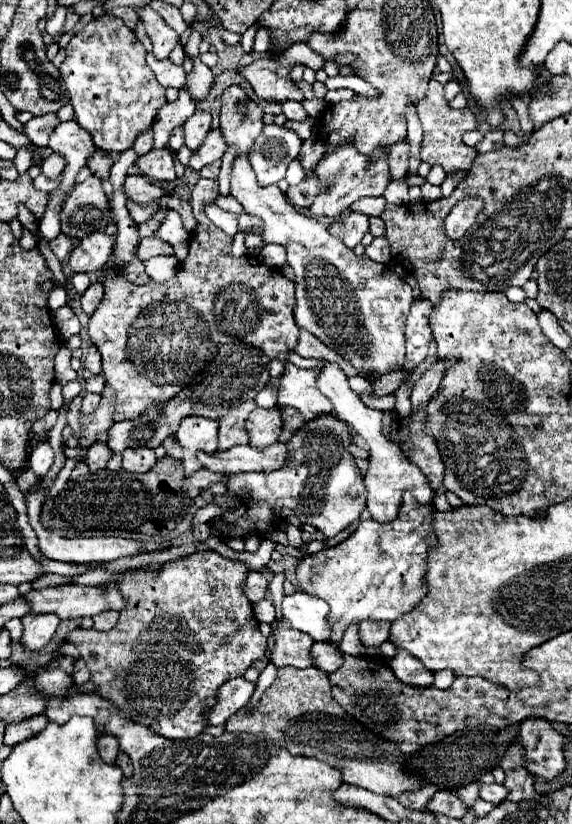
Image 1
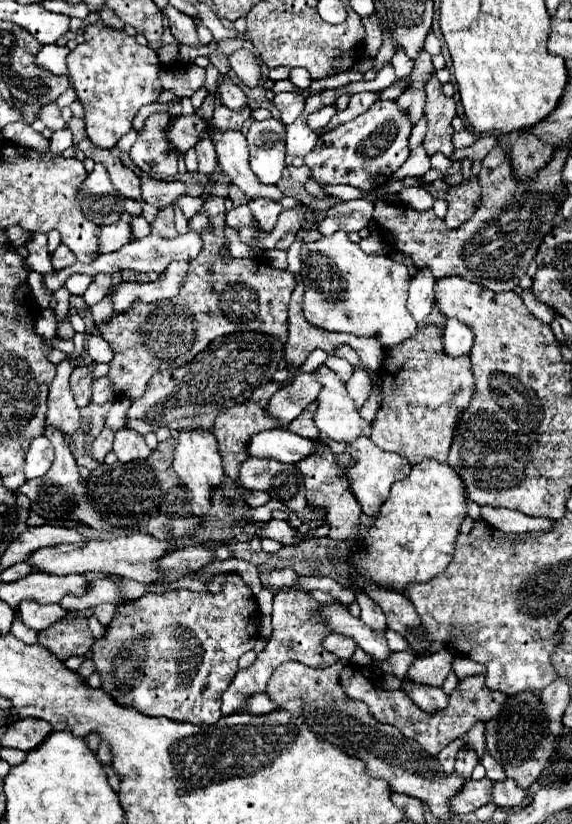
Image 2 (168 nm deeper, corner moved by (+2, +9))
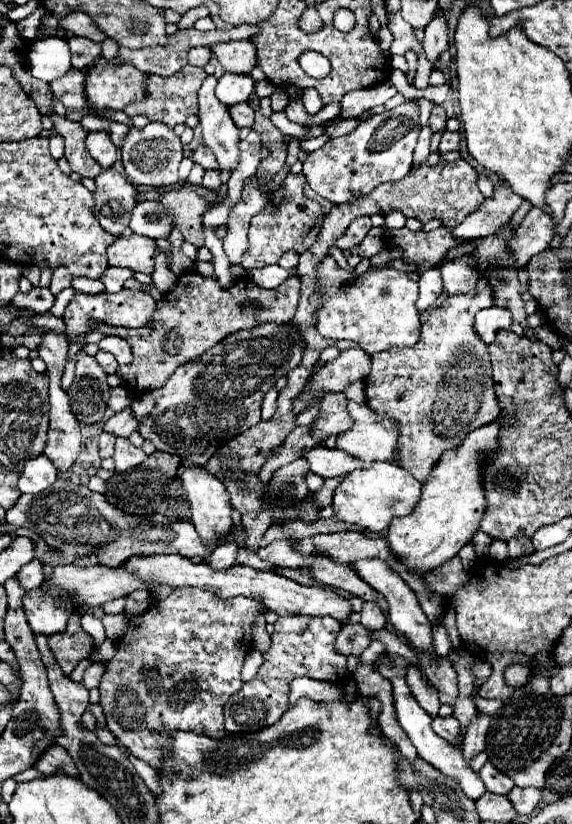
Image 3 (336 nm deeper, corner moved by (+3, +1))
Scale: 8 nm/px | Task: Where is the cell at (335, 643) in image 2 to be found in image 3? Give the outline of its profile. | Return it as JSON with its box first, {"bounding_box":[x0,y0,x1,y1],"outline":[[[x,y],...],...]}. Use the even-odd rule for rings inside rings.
{"bounding_box":[335,625,371,657],"outline":[[[343,625],[335,639],[335,651],[345,657],[349,657],[349,655],[359,657],[371,643],[369,633],[371,631],[361,625]]]}

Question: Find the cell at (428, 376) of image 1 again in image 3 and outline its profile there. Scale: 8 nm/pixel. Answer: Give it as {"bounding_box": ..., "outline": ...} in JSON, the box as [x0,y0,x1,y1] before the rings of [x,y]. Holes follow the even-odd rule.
{"bounding_box":[475,307,513,343],"outline":[[[487,307],[475,315],[475,333],[481,337],[481,341],[493,343],[495,333],[499,329],[509,329],[511,323],[513,323],[513,319],[511,319],[509,309]]]}

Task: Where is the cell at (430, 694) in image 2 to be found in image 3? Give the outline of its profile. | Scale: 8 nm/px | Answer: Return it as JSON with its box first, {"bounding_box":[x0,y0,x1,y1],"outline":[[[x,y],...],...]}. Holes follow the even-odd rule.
{"bounding_box":[433,715,459,743],"outline":[[[437,715],[437,717],[433,717],[433,731],[439,735],[439,737],[443,737],[445,741],[449,741],[449,743],[455,743],[457,741],[457,735],[459,735],[459,721],[455,719],[455,717],[441,717],[441,715]]]}

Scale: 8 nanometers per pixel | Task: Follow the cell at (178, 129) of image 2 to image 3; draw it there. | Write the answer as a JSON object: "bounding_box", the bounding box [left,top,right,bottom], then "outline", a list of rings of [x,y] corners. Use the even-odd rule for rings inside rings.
{"bounding_box":[191,145,219,169],"outline":[[[199,145],[199,147],[191,153],[191,159],[193,159],[195,163],[199,163],[201,167],[205,167],[205,169],[219,169],[213,151],[209,151],[209,147],[205,147],[205,145]]]}

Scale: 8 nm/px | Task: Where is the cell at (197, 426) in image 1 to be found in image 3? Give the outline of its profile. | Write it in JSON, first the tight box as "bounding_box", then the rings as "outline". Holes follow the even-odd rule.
{"bounding_box":[179,465,231,543],"outline":[[[197,465],[187,467],[179,477],[181,477],[183,489],[189,497],[191,521],[193,521],[199,537],[205,539],[205,543],[209,543],[213,539],[219,539],[221,535],[227,535],[231,531],[231,503],[229,503],[229,493],[227,493],[225,485],[215,475],[211,475],[205,467],[197,467]]]}

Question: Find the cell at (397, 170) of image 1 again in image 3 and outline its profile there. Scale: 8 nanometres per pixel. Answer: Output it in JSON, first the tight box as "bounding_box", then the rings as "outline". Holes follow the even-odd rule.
{"bounding_box":[423,15,449,67],"outline":[[[437,15],[437,17],[425,27],[423,49],[425,49],[425,57],[427,57],[427,61],[431,63],[431,67],[435,67],[439,55],[449,49],[447,27],[445,27],[445,19],[443,19],[443,17]]]}

